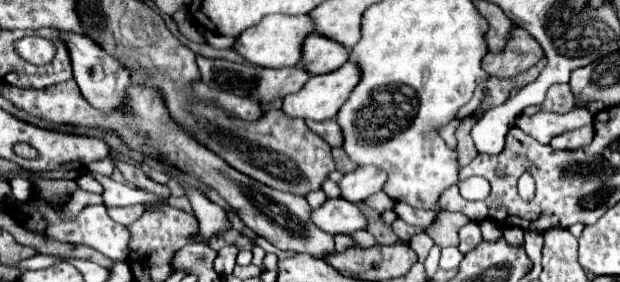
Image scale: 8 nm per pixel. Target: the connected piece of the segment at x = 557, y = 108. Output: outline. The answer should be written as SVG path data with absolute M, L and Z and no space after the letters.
M553 84L553 86L549 86L543 104L525 108L523 114L535 114L535 112L557 112L557 114L565 114L571 108L573 108L573 94L569 90L569 84Z

